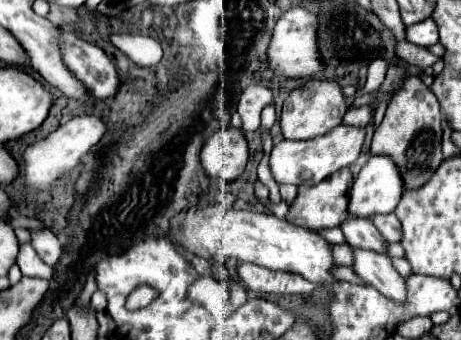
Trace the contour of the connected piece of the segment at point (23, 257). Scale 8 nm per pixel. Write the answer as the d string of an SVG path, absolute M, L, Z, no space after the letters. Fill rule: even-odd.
M32 243L20 245L20 253L18 253L16 265L20 267L22 275L30 275L30 277L52 277L52 267L46 265L38 257L36 249L32 247Z

